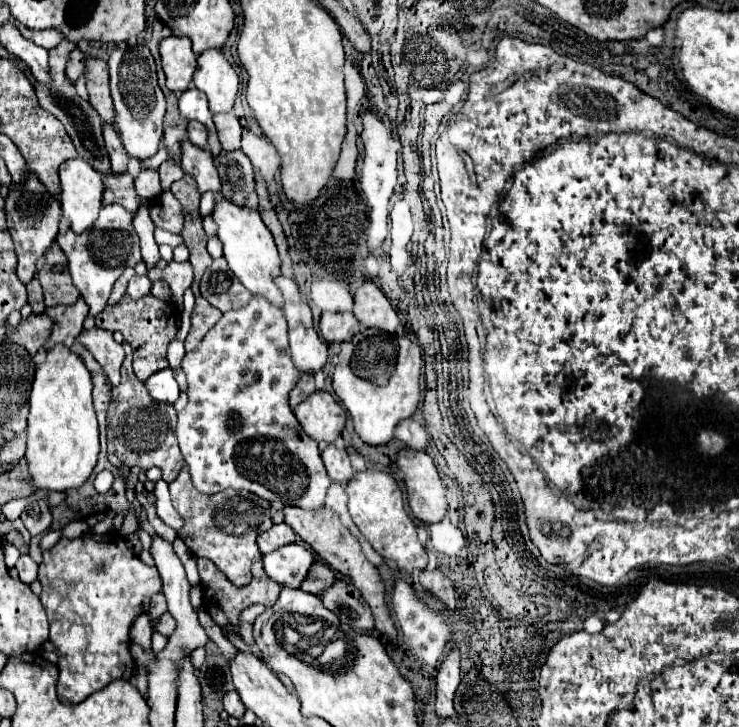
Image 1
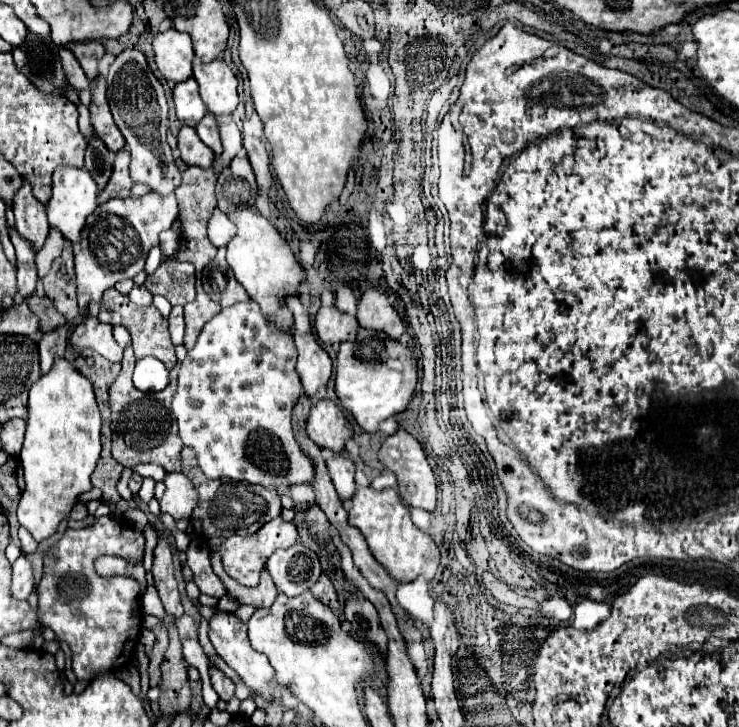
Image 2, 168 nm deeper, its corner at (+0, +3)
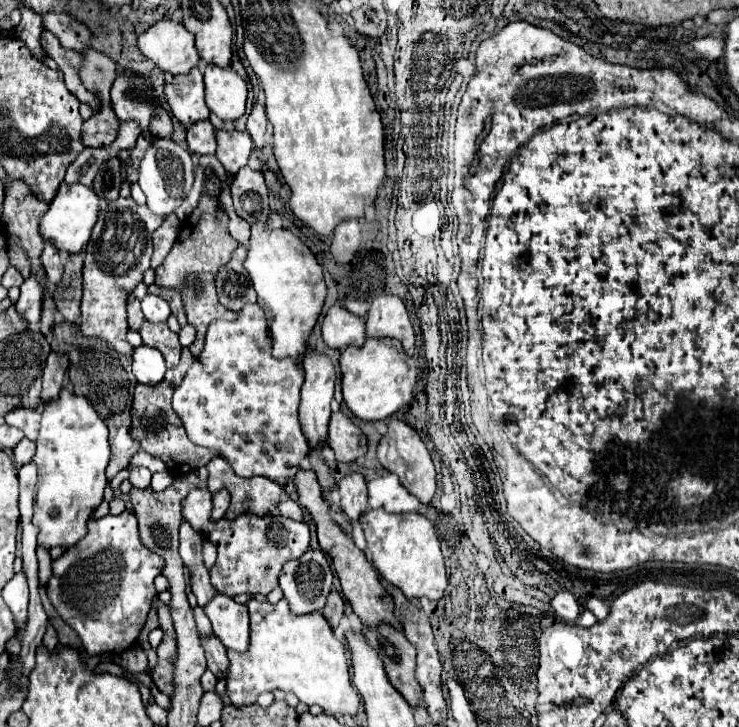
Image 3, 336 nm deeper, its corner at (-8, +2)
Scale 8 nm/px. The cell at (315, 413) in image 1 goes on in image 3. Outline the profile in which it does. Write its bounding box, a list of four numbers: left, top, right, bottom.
[329,411,367,463]

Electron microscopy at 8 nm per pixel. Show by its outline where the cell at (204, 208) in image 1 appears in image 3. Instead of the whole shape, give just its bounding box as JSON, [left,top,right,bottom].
[165,67,209,127]

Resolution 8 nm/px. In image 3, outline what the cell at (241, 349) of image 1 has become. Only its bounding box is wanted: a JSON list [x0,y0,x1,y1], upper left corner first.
[173,303,309,483]

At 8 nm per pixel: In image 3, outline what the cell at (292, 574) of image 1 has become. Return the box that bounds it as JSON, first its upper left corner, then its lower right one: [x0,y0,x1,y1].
[279,551,333,615]

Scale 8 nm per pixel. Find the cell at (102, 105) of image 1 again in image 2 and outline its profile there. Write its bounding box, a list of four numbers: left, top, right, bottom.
[67,40,105,80]

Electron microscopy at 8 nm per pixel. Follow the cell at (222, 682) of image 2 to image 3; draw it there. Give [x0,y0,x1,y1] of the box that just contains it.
[201,635,229,679]

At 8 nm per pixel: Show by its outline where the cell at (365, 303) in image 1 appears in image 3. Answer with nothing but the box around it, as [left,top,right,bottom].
[367,295,415,353]

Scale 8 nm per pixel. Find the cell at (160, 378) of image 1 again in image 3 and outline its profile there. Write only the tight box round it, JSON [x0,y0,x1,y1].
[133,345,165,385]

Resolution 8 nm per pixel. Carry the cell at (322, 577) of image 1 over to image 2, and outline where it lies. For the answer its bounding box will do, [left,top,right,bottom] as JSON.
[311,572,339,610]

